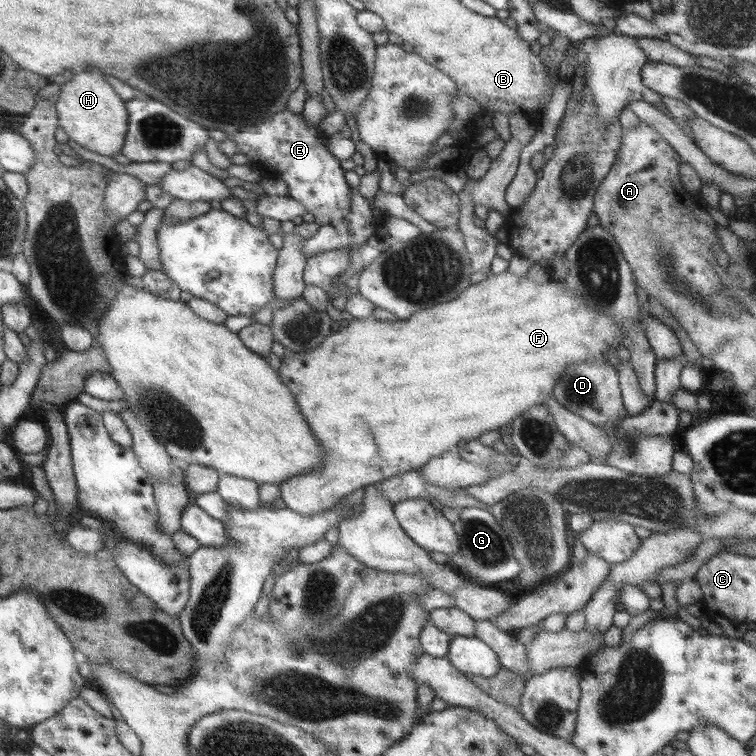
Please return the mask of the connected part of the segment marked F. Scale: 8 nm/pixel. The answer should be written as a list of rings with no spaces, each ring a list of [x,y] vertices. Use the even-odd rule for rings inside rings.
[[[504,270],[499,274],[490,274],[485,279],[469,285],[453,300],[447,303],[436,304],[430,309],[421,309],[411,313],[405,320],[379,321],[375,318],[353,319],[342,323],[338,331],[329,333],[317,347],[303,352],[285,351],[280,358],[278,376],[281,382],[287,386],[287,390],[295,396],[295,404],[299,406],[301,416],[305,418],[307,426],[311,428],[316,442],[323,450],[323,461],[309,471],[305,471],[293,477],[287,477],[279,485],[280,498],[285,507],[299,515],[322,514],[336,507],[344,497],[359,488],[375,486],[379,481],[407,472],[411,469],[419,469],[431,458],[439,456],[447,451],[454,451],[457,444],[478,437],[487,431],[495,431],[501,426],[511,424],[517,415],[526,412],[531,406],[542,403],[552,395],[555,381],[560,378],[560,373],[571,363],[592,362],[592,360],[605,360],[606,351],[617,350],[623,342],[623,328],[613,318],[595,310],[587,310],[587,306],[581,304],[579,298],[571,296],[565,288],[565,282],[549,278],[541,284],[535,284],[529,280],[528,272],[523,276],[513,276],[511,272]]]

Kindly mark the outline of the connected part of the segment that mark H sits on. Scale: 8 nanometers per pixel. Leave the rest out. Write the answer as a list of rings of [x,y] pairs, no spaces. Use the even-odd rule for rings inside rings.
[[[77,72],[70,80],[60,85],[61,90],[55,101],[58,124],[70,140],[79,146],[103,156],[121,152],[121,145],[127,131],[127,108],[105,80],[95,80],[89,72]]]

